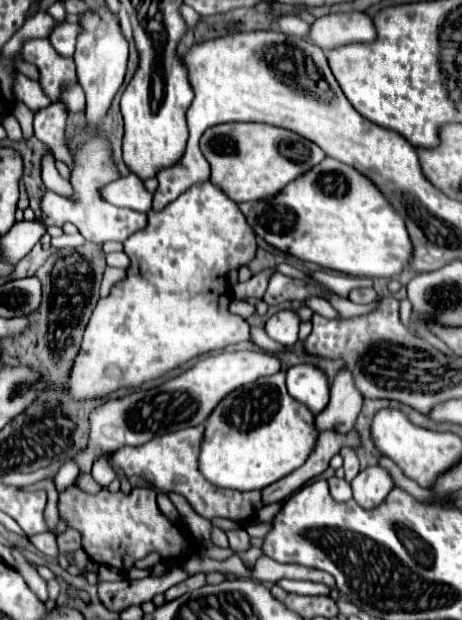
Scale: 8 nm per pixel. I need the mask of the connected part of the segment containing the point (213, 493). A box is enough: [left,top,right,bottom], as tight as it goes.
[107,425,261,519]

